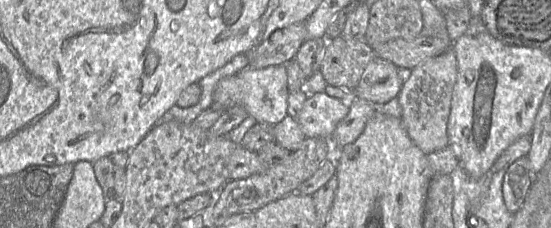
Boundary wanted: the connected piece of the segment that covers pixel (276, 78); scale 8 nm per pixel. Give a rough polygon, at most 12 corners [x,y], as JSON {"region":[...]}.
{"region":[[284,65],[222,78],[210,108],[243,107],[257,122],[287,115]]}

